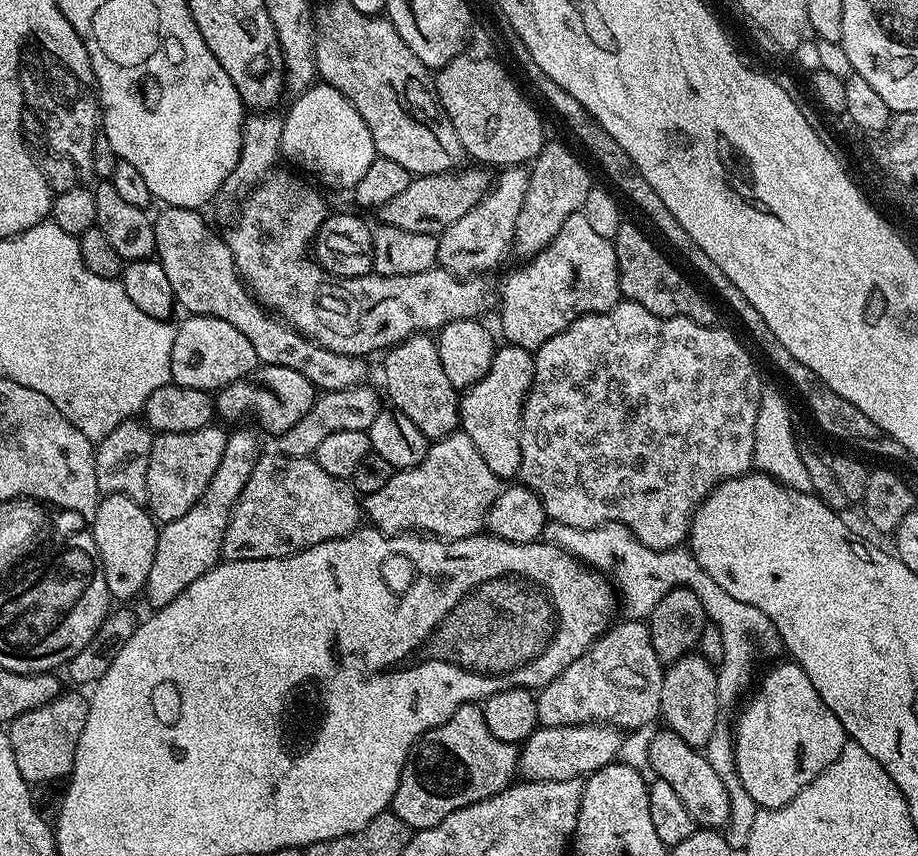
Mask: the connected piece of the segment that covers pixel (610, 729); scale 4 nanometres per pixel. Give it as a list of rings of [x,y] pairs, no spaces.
[[[575,724],[574,726],[543,726],[528,735],[520,748],[518,772],[525,781],[566,782],[587,778],[608,764],[617,763],[619,747],[625,733],[612,724]]]

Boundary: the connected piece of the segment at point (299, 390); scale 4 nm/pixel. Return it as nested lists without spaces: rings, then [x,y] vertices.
[[[265,364],[255,373],[254,378],[245,378],[219,389],[215,393],[214,403],[219,419],[244,420],[249,416],[257,424],[257,429],[265,428],[266,431],[273,432],[273,437],[278,438],[309,412],[317,395],[318,390],[310,382],[310,378],[289,370],[287,366]]]

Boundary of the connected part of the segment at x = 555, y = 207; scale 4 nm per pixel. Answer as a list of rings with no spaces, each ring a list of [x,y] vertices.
[[[545,143],[542,151],[536,155],[530,168],[526,198],[522,210],[518,210],[518,222],[514,226],[514,238],[511,251],[517,252],[521,261],[527,262],[537,256],[562,230],[562,222],[570,214],[581,211],[586,202],[586,194],[594,187],[594,180],[588,168],[564,144]]]

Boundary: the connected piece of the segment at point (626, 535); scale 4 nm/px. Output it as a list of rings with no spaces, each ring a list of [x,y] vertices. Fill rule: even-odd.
[[[552,522],[547,525],[546,536],[557,548],[611,581],[622,608],[624,604],[623,615],[629,620],[647,618],[654,606],[658,606],[658,602],[662,602],[662,598],[670,594],[670,590],[694,590],[694,594],[702,598],[702,610],[706,610],[710,623],[718,630],[718,634],[722,634],[722,646],[726,646],[724,660],[718,666],[716,674],[721,705],[734,703],[744,691],[747,693],[753,687],[752,675],[756,672],[756,659],[760,656],[760,648],[768,656],[781,655],[780,635],[770,618],[766,618],[766,614],[762,614],[758,606],[750,606],[750,602],[738,602],[738,598],[726,594],[726,590],[722,590],[718,582],[714,582],[714,578],[710,578],[710,574],[706,574],[706,570],[698,566],[696,557],[687,547],[667,548],[655,552],[624,524],[571,528]]]

